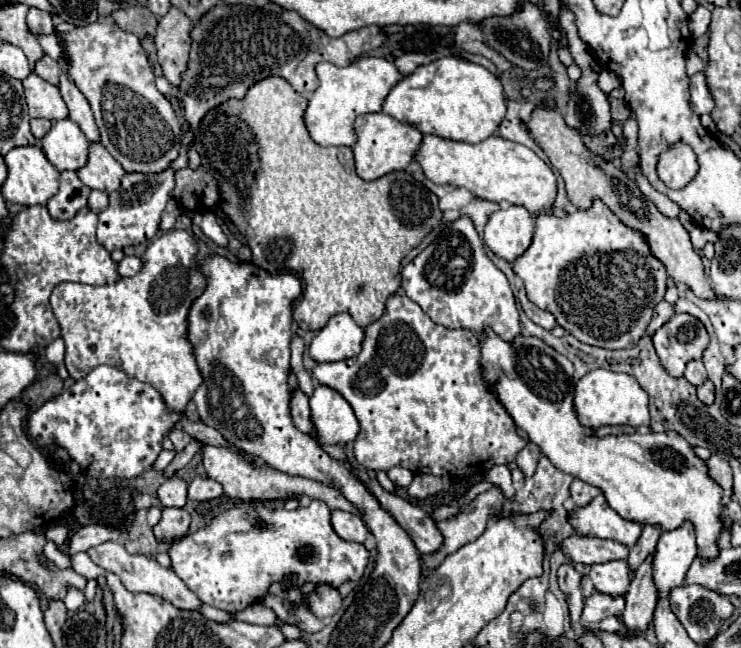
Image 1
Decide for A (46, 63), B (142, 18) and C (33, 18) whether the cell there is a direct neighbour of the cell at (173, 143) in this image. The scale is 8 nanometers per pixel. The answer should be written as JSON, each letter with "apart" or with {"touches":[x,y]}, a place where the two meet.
{"A":{"touches":[54,60]},"B":{"touches":[140,42]},"C":{"touches":[44,33]}}

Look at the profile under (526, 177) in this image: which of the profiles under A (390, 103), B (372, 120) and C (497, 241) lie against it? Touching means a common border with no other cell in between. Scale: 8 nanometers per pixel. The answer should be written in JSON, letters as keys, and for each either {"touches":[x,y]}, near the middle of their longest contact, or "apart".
{"A":{"touches":[459,140]},"B":{"touches":[419,148]},"C":{"touches":[523,207]}}

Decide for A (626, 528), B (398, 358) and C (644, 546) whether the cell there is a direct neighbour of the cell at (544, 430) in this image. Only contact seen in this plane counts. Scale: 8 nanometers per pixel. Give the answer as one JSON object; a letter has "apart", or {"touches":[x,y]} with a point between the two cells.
{"A":{"touches":[619,513]},"B":{"touches":[480,373]},"C":{"touches":[655,523]}}

